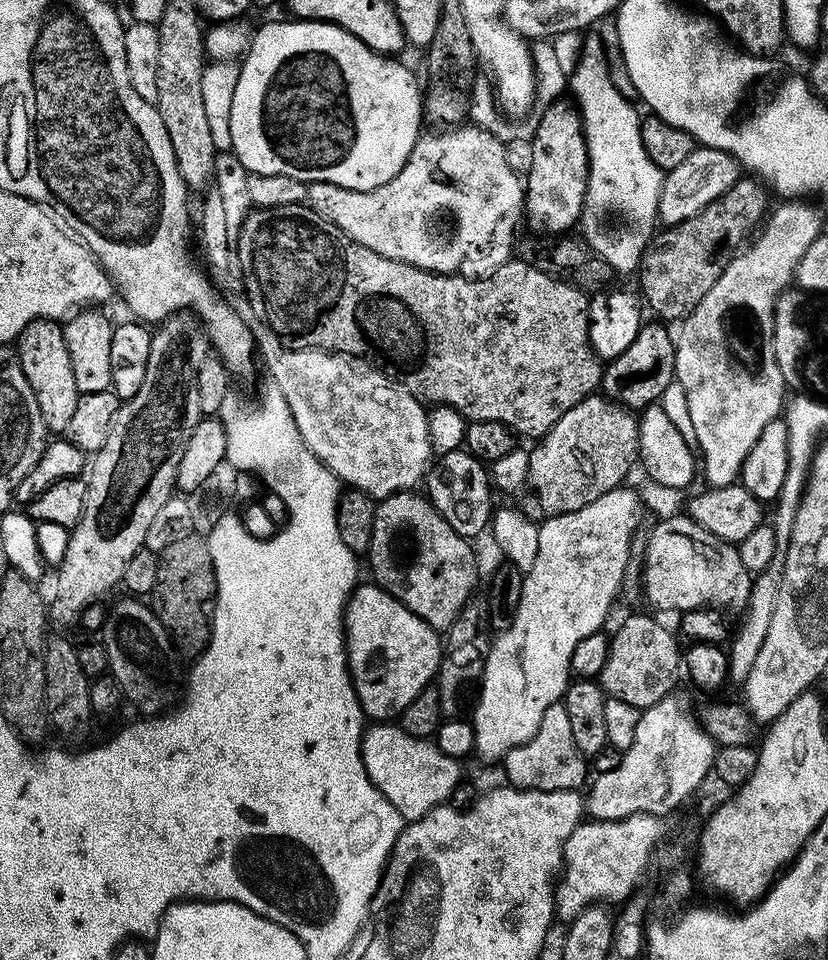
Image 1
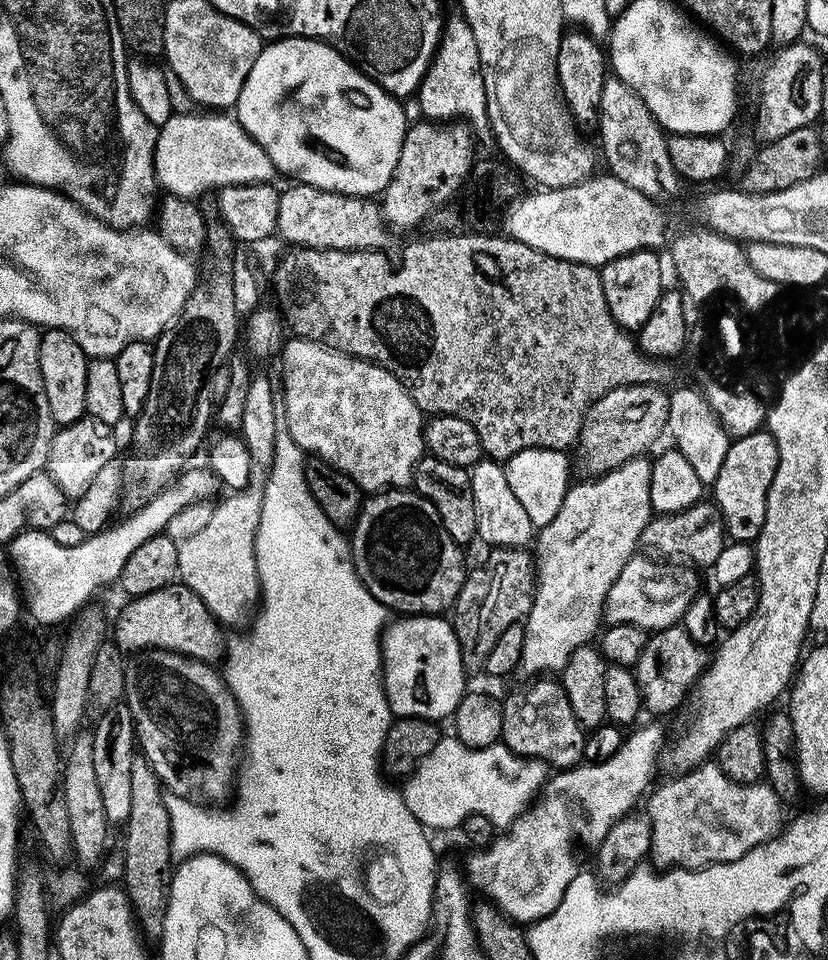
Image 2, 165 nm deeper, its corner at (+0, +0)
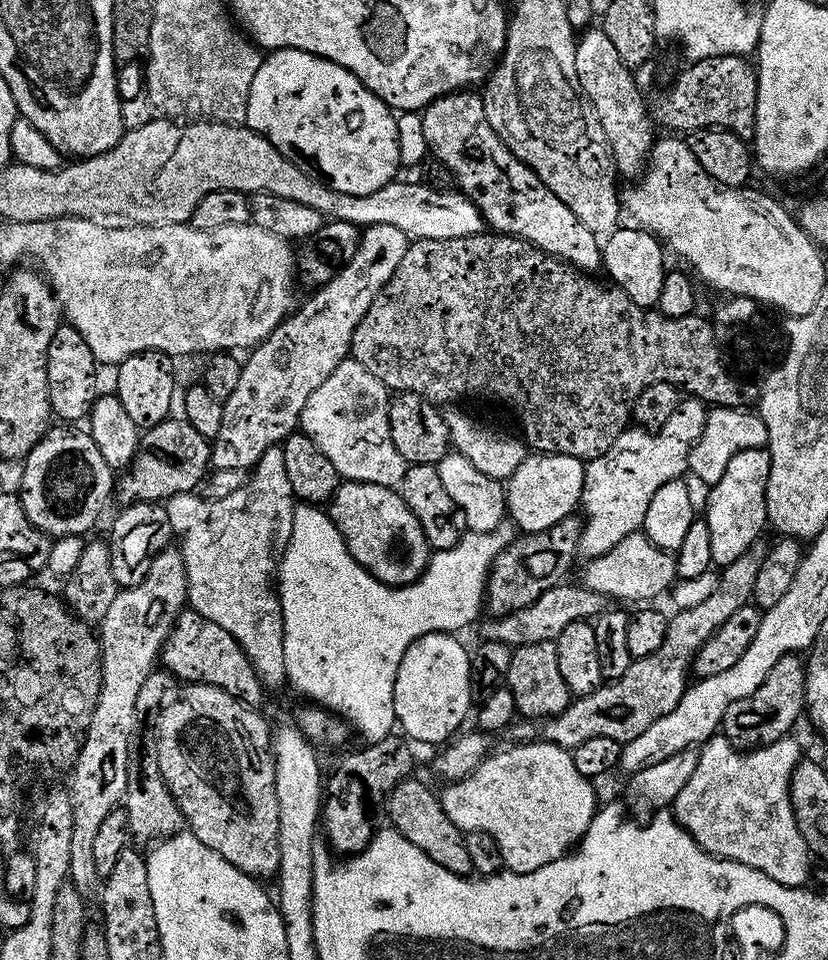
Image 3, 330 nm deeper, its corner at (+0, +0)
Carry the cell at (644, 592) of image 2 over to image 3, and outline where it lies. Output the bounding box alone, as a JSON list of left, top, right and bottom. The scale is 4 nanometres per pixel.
[480,582,606,648]

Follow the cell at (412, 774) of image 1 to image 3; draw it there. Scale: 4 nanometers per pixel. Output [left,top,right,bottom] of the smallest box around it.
[443,742,598,872]

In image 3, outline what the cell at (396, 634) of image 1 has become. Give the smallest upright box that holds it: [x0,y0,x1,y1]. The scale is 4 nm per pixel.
[394,632,473,745]

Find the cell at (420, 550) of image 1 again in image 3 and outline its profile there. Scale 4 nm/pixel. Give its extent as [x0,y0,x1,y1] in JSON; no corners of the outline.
[326,480,430,588]

